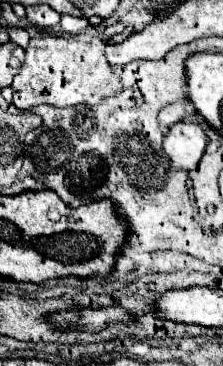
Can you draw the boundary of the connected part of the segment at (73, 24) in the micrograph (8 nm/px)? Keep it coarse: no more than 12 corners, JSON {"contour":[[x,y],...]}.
{"contour":[[61,16],[61,28],[77,34],[87,28],[87,20],[77,16]]}

